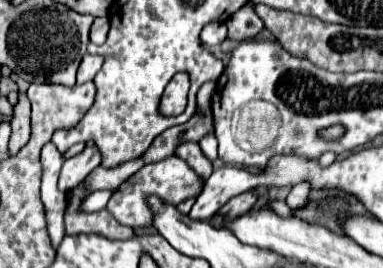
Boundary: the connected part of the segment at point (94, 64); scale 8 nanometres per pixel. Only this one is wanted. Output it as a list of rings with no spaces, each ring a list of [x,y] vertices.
[[[85,55],[79,65],[79,71],[77,71],[77,85],[93,81],[93,77],[99,69],[101,69],[101,57],[99,55]]]

